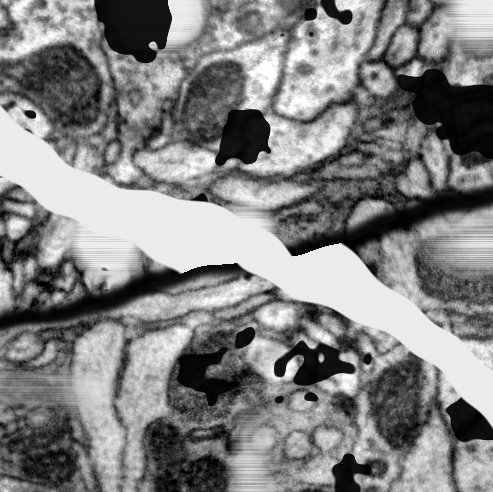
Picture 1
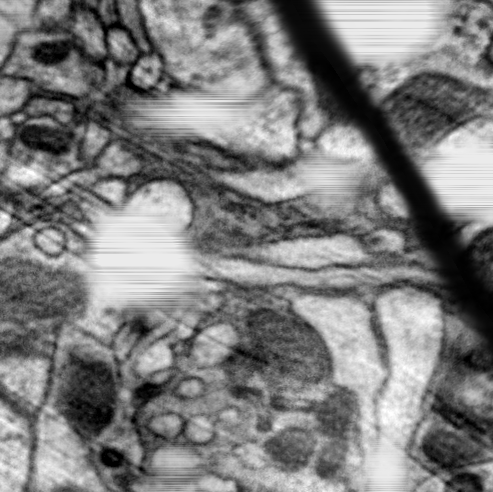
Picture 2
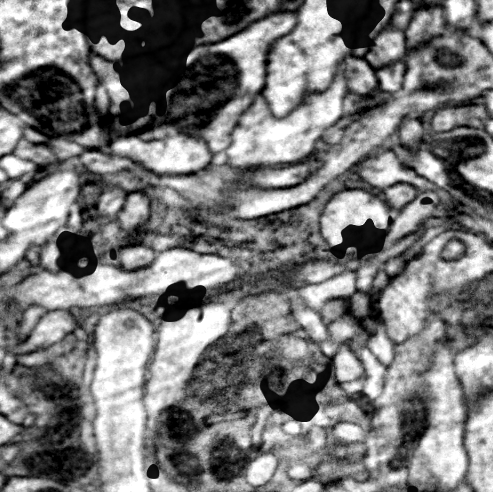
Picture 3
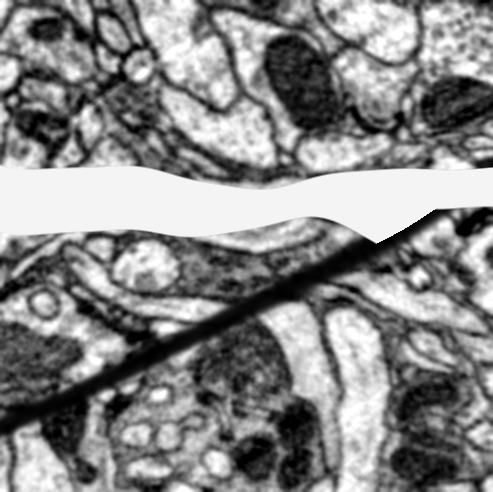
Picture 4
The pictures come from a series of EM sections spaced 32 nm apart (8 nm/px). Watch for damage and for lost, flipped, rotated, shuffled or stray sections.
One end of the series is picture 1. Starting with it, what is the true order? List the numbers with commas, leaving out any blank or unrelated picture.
1, 2, 4, 3

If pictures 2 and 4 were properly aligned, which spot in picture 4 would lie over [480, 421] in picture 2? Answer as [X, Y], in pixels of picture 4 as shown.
[445, 443]

